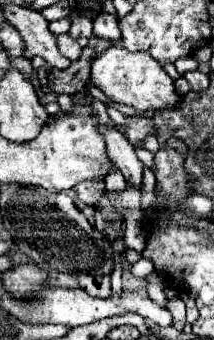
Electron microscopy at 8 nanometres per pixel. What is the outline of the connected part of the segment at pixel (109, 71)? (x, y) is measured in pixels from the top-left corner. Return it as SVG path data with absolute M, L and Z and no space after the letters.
M121 46L107 48L99 56L91 58L91 82L95 86L99 86L109 100L129 104L137 110L149 110L149 108L165 110L165 108L177 106L181 100L175 92L175 86L173 86L173 80L169 78L169 74L161 68L161 64L157 60L153 60L143 50L129 52Z

